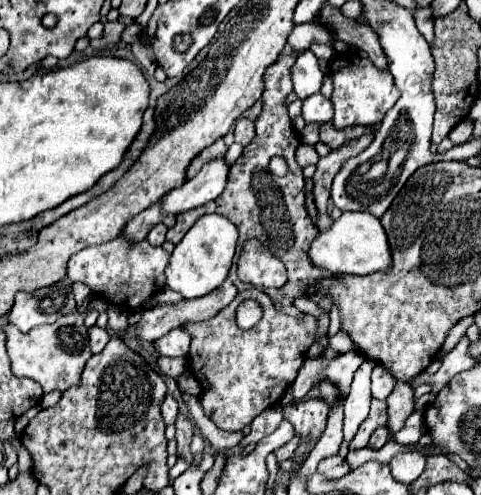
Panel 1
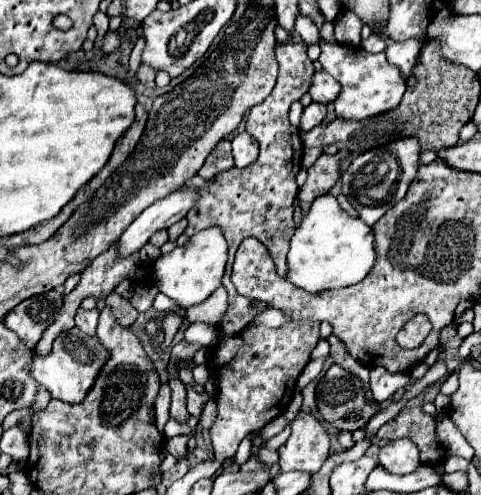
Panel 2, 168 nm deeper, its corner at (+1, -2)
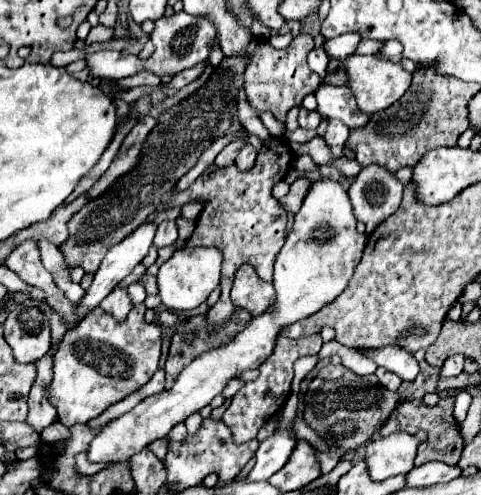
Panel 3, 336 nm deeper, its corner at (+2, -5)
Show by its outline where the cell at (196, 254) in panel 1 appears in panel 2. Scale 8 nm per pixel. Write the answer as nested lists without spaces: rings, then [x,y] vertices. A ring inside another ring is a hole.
[[[217,227],[195,233],[187,245],[175,247],[153,263],[153,279],[161,293],[173,299],[179,307],[191,307],[205,301],[219,285],[227,263],[227,241]]]

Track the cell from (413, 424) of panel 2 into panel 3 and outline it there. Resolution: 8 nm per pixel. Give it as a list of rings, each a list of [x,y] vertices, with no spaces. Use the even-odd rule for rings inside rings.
[[[454,398],[440,400],[434,408],[424,406],[420,400],[418,400],[418,404],[412,402],[412,400],[404,400],[404,402],[400,402],[400,404],[396,406],[396,410],[394,410],[394,412],[390,414],[390,418],[384,422],[384,426],[380,428],[380,434],[382,434],[382,436],[394,434],[394,432],[418,434],[420,430],[424,430],[428,436],[426,436],[426,440],[418,446],[418,464],[426,464],[426,462],[432,462],[432,460],[440,460],[440,462],[444,462],[444,464],[448,464],[448,466],[456,466],[464,444],[462,444],[462,438],[460,438],[458,422],[456,422],[454,416],[452,416],[452,404],[454,404]]]

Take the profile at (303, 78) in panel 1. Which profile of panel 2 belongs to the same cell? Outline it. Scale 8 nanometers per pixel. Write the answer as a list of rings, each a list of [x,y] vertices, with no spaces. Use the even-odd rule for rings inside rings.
[[[325,71],[315,73],[313,85],[309,89],[313,101],[317,101],[317,103],[333,103],[333,99],[337,99],[339,91],[341,91],[341,83],[337,83],[337,79],[327,75]]]

